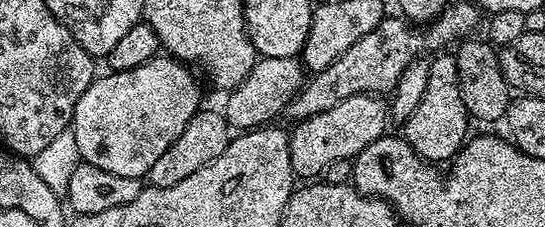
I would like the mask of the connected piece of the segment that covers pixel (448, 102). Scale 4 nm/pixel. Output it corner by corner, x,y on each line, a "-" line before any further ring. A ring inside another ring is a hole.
437,53
430,59
433,60
430,61
429,72
425,75
425,88
421,91
421,100
414,105
413,112
405,123
403,138
421,159
441,165
441,162
444,164
452,160
461,150
470,134
471,120
463,105
463,93
459,93
459,69
456,58
449,53

